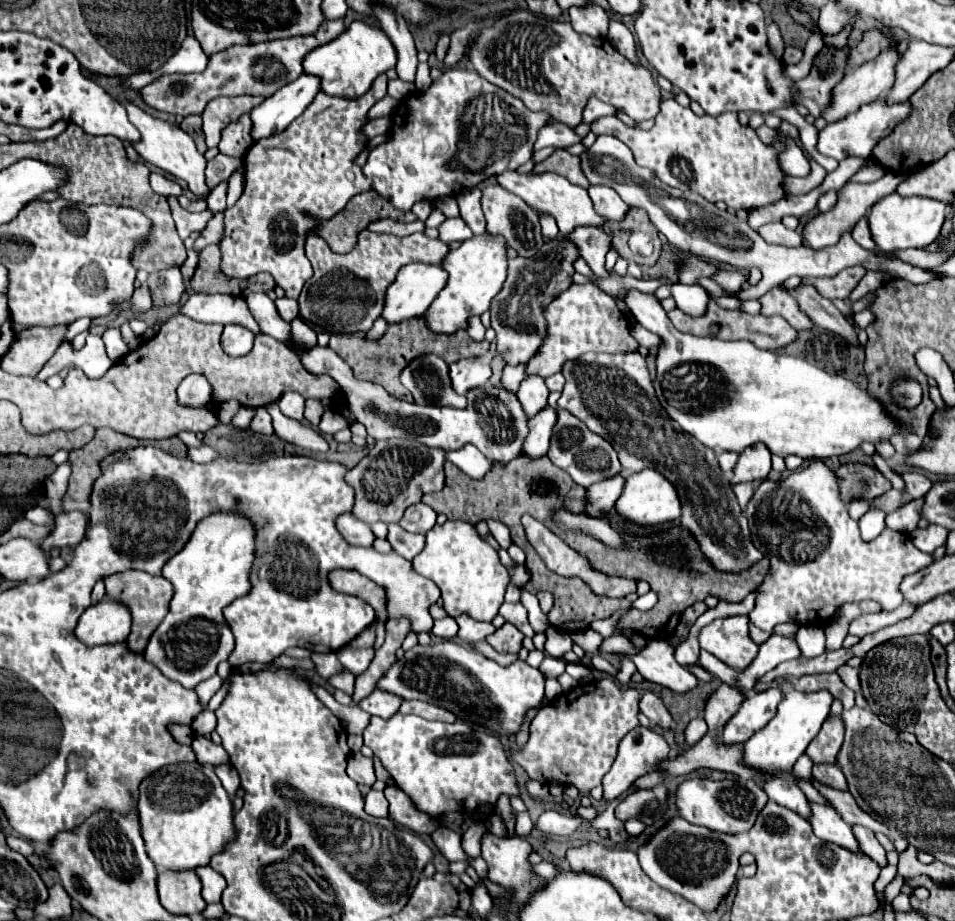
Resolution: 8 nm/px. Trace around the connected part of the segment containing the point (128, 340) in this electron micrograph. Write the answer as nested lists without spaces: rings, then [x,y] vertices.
[[[128,323],[124,324],[120,330],[129,351],[133,351],[133,349],[136,349],[140,345],[140,341],[137,341],[139,336],[133,333]]]

